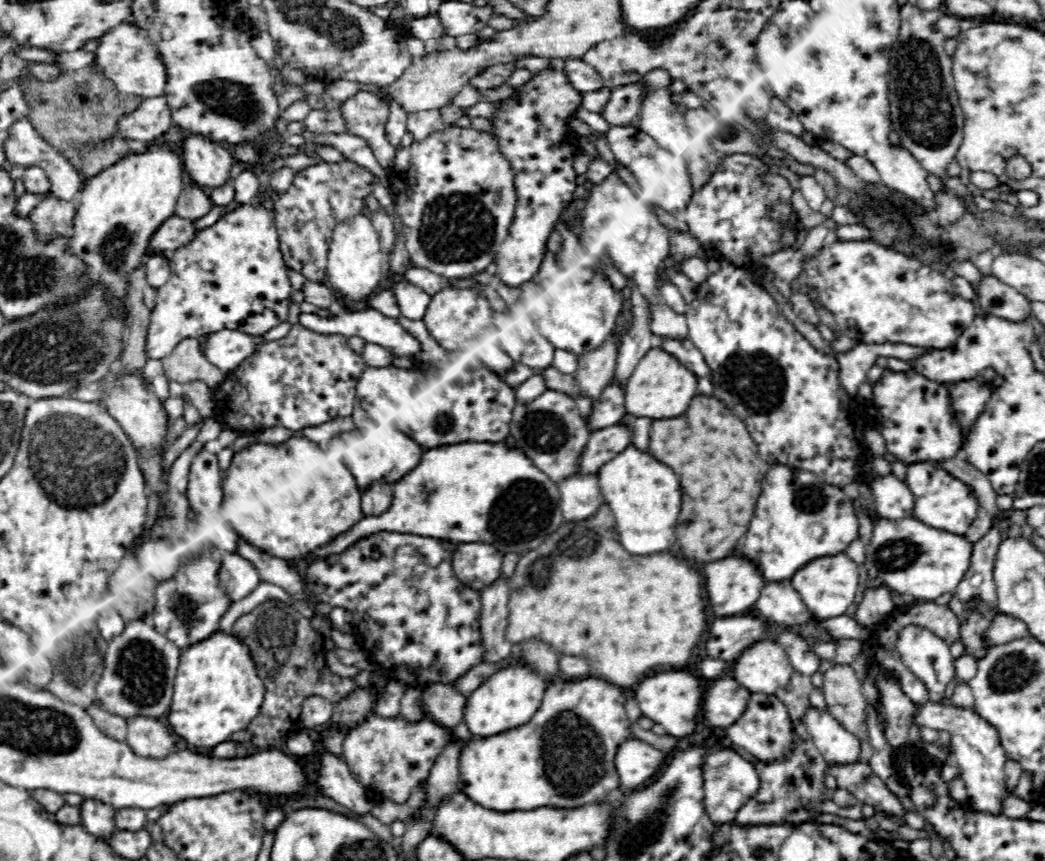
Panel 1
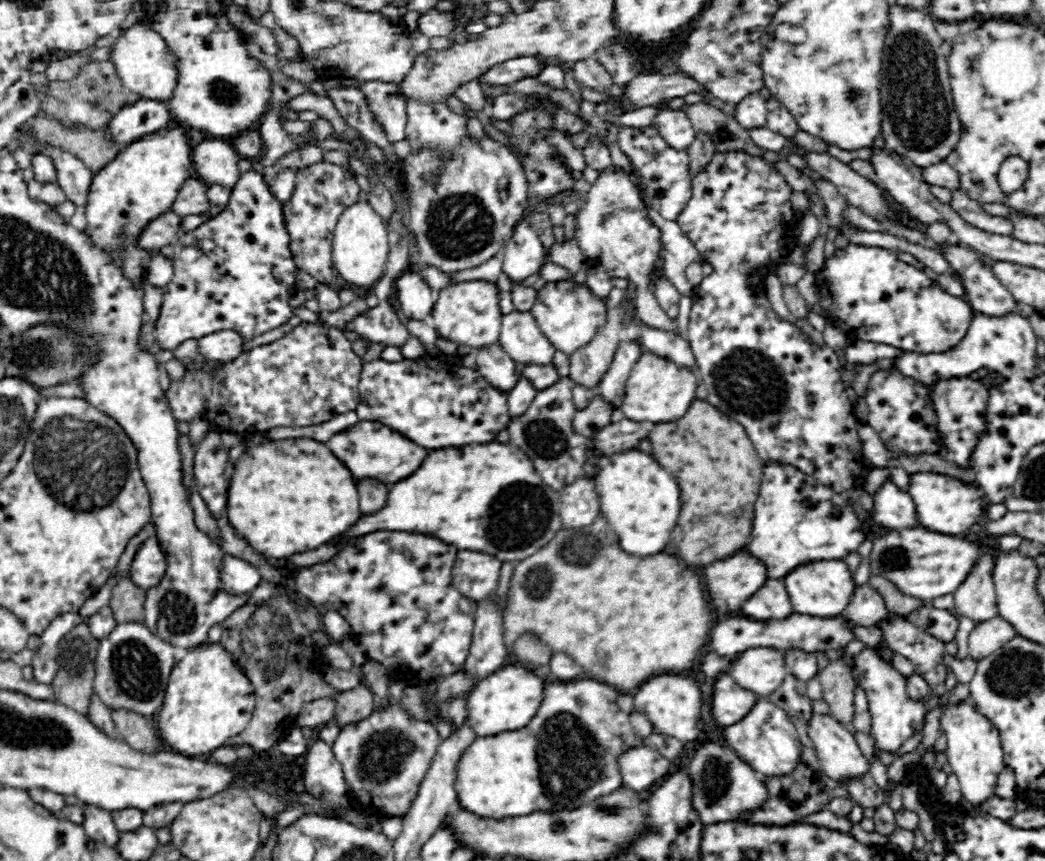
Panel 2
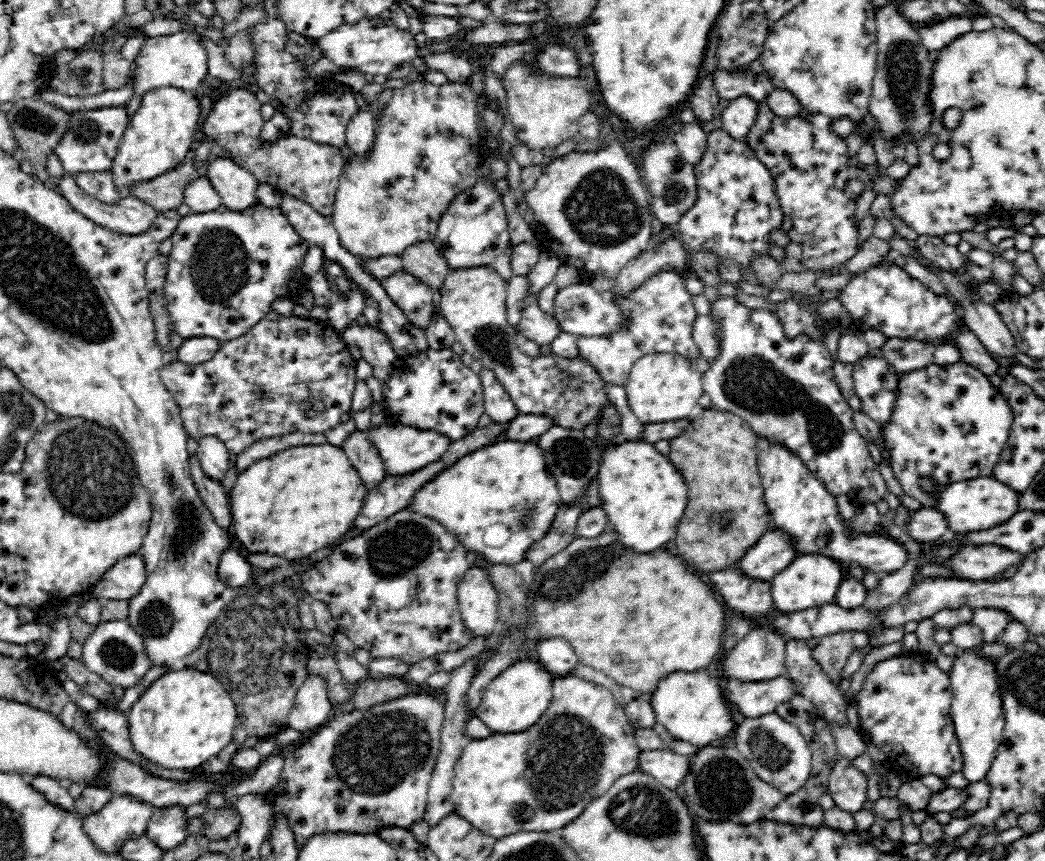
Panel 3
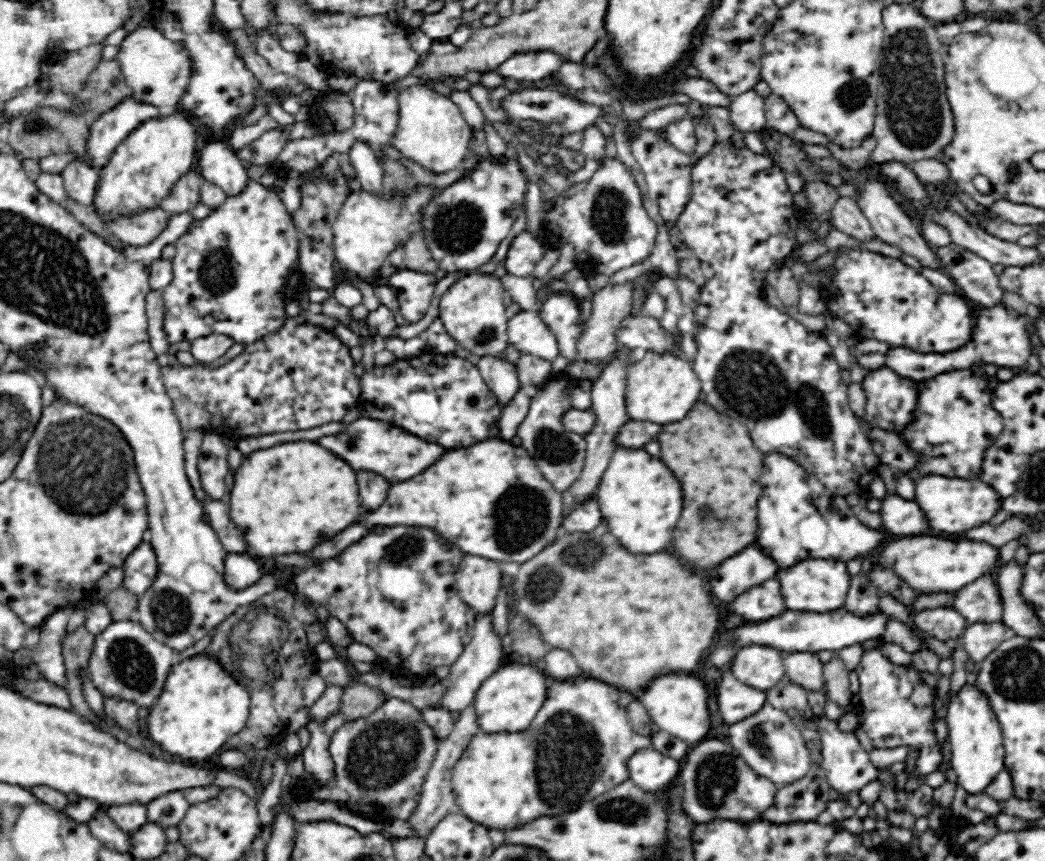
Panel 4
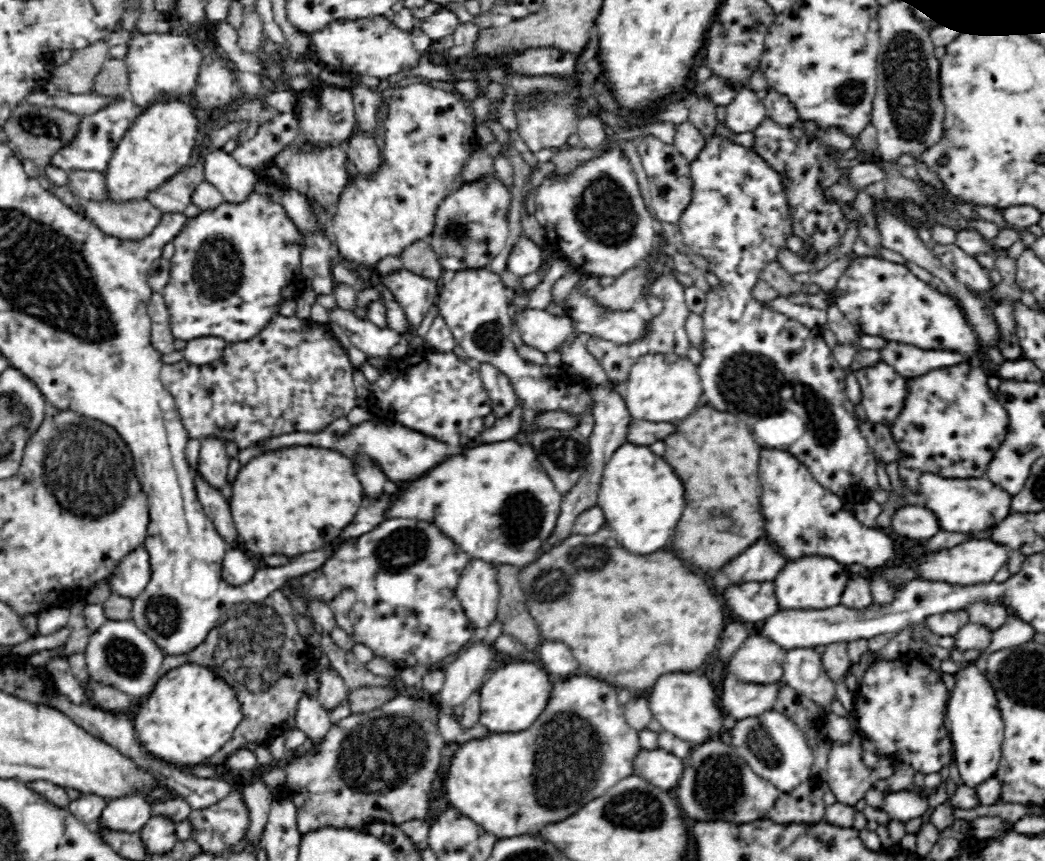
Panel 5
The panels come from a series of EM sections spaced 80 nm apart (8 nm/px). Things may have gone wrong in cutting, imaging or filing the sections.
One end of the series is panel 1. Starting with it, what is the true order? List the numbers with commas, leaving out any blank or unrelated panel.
1, 2, 4, 5, 3

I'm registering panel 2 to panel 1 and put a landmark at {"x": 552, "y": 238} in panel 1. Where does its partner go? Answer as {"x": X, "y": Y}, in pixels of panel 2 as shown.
{"x": 556, "y": 235}

